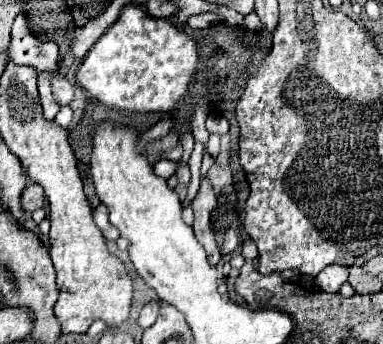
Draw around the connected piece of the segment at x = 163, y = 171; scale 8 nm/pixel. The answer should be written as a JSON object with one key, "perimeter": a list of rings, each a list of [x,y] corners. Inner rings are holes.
{"perimeter":[[[161,159],[159,163],[155,163],[153,173],[155,173],[157,177],[169,179],[169,177],[175,173],[175,163],[173,163],[173,161],[169,161],[169,159]]]}

